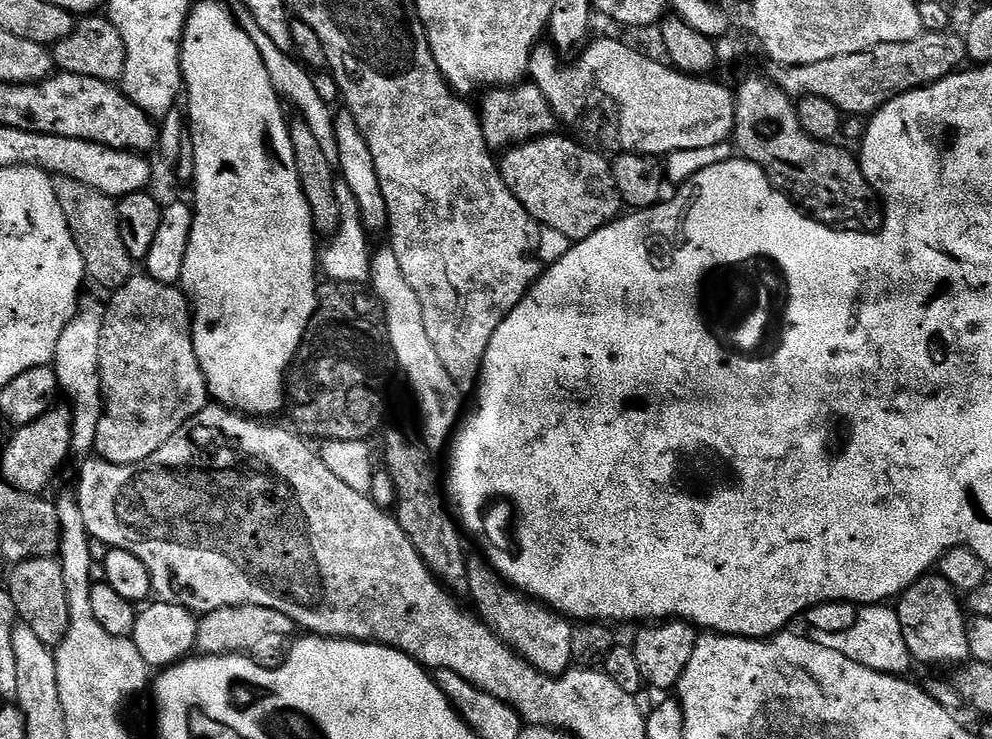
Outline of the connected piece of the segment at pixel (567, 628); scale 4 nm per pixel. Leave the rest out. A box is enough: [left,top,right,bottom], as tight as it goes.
[467,559,573,676]

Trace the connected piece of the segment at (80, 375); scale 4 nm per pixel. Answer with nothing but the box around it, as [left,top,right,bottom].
[51,299,105,453]

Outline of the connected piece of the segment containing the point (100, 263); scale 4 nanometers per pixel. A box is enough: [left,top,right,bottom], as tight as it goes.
[52,176,134,290]

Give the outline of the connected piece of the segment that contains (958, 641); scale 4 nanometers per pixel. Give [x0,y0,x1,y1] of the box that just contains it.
[895,574,970,666]

